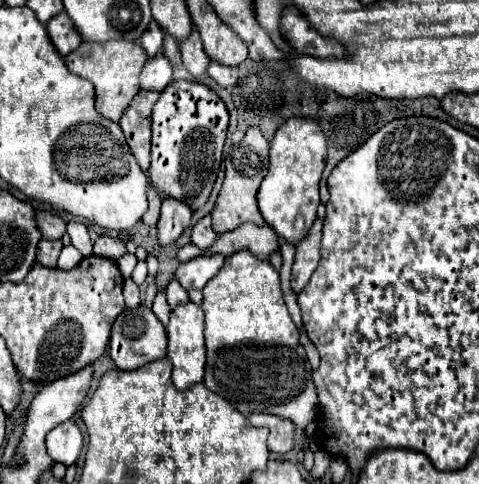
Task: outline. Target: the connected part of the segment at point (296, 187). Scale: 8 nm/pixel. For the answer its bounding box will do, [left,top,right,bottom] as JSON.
[258,117,326,245]

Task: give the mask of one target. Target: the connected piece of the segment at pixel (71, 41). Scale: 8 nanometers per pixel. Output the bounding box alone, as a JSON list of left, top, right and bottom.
[46,11,82,57]

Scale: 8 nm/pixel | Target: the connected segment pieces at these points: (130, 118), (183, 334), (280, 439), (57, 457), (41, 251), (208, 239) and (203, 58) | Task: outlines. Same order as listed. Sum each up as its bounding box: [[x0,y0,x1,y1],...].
[[120,91,158,171],[166,303,206,391],[250,413,294,453],[46,419,84,467],[36,239,62,267],[192,215,218,249],[180,31,210,77]]

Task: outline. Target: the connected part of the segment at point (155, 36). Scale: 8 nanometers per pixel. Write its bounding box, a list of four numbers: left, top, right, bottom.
[142,21,164,57]

